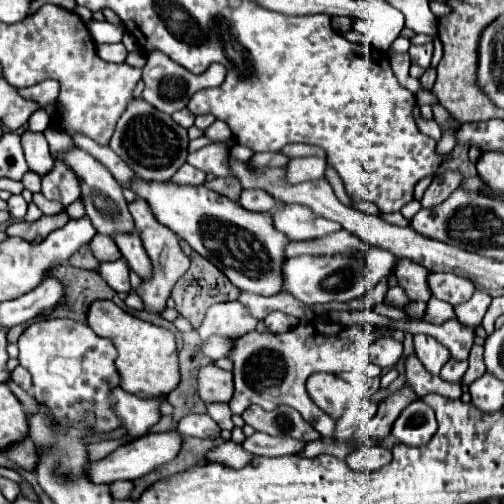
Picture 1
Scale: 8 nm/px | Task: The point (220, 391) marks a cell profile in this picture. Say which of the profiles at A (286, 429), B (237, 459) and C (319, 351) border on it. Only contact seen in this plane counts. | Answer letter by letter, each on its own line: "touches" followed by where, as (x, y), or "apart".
A: apart
B: apart
C: touches (233, 384)

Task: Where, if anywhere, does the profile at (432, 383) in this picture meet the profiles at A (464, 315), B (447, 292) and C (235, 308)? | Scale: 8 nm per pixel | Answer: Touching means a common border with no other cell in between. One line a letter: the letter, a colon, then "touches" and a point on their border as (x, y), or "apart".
A: apart
B: apart
C: apart

